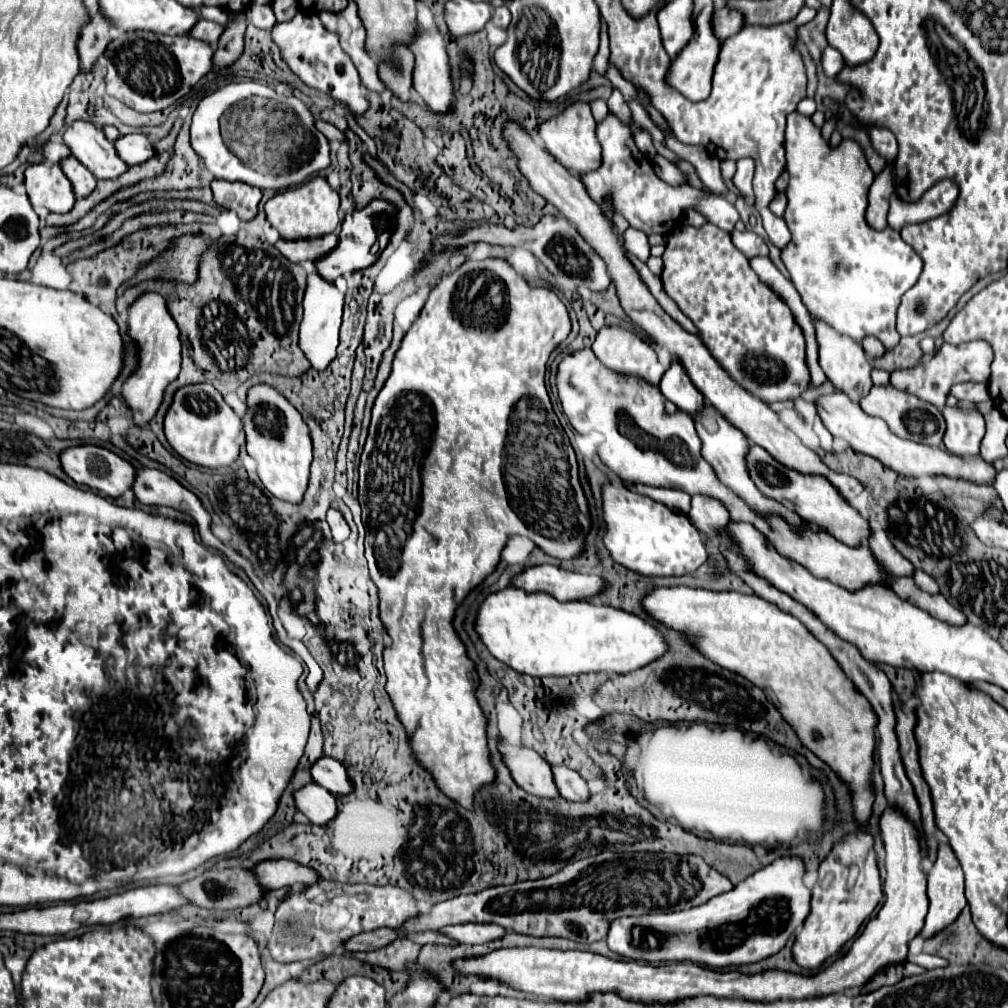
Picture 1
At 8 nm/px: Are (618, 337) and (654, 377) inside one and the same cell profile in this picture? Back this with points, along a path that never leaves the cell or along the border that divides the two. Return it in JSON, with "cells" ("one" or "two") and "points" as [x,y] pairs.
{"cells":"one","points":[[647,376]]}

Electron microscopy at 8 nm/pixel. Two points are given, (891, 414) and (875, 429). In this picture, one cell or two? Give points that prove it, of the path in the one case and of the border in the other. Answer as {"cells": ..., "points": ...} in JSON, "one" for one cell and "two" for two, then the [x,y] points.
{"cells":"two","points":[[859,403],[864,412],[884,420],[890,432],[893,432],[896,436],[904,440],[926,444],[926,446],[938,447]]}

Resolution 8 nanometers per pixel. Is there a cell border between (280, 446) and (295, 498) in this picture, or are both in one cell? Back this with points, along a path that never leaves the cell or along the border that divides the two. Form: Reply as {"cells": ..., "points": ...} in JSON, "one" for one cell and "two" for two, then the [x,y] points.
{"cells":"one","points":[[281,477]]}

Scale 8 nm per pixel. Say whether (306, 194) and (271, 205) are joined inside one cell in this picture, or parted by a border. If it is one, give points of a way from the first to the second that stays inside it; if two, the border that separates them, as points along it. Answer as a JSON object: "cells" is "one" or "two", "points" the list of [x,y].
{"cells":"one","points":[[289,200]]}

